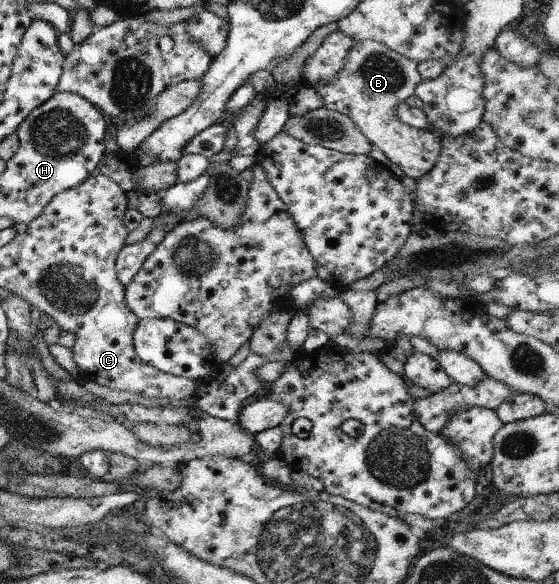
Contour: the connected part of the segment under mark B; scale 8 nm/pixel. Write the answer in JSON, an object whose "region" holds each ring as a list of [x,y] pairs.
{"region":[[[363,40],[354,43],[348,51],[344,68],[330,84],[313,86],[322,98],[324,107],[352,118],[352,122],[362,130],[374,148],[380,149],[405,176],[414,179],[422,178],[435,167],[443,149],[442,140],[434,133],[412,128],[396,116],[398,106],[415,94],[415,88],[422,81],[418,64],[416,60],[398,54],[386,44]]]}

